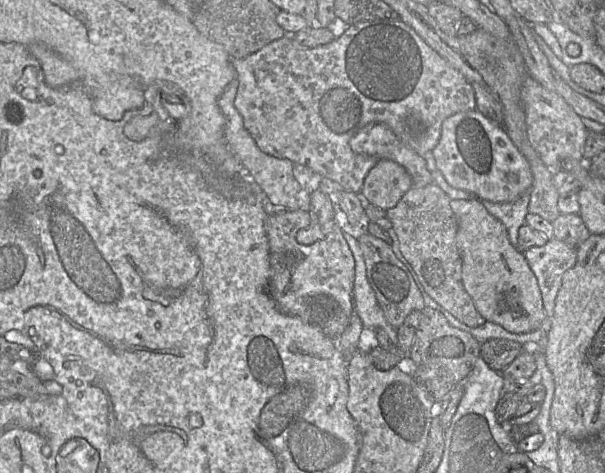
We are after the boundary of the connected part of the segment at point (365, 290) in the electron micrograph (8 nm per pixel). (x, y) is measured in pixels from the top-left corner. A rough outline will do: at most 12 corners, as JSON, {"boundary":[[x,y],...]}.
{"boundary":[[341,229],[354,259],[353,311],[363,328],[383,330],[397,347],[366,278],[357,239]]}

